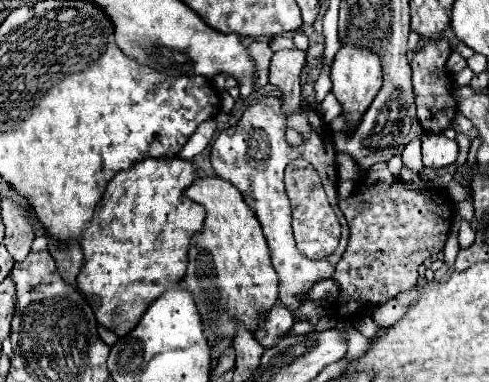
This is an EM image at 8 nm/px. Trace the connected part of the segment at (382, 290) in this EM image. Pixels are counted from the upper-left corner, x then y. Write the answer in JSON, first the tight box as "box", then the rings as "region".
{"box":[331,162,453,318],"region":[[[387,162],[373,164],[373,168],[365,172],[365,178],[357,184],[353,194],[347,200],[339,200],[339,208],[345,214],[351,230],[347,250],[341,256],[331,276],[331,280],[339,286],[339,296],[333,306],[337,314],[343,318],[349,318],[349,314],[359,312],[361,308],[381,306],[387,300],[395,298],[397,294],[413,290],[419,280],[417,268],[421,266],[421,262],[443,250],[453,216],[453,206],[447,196],[443,196],[437,190],[427,190],[427,192],[413,190],[411,182],[405,182],[389,172]]]}

